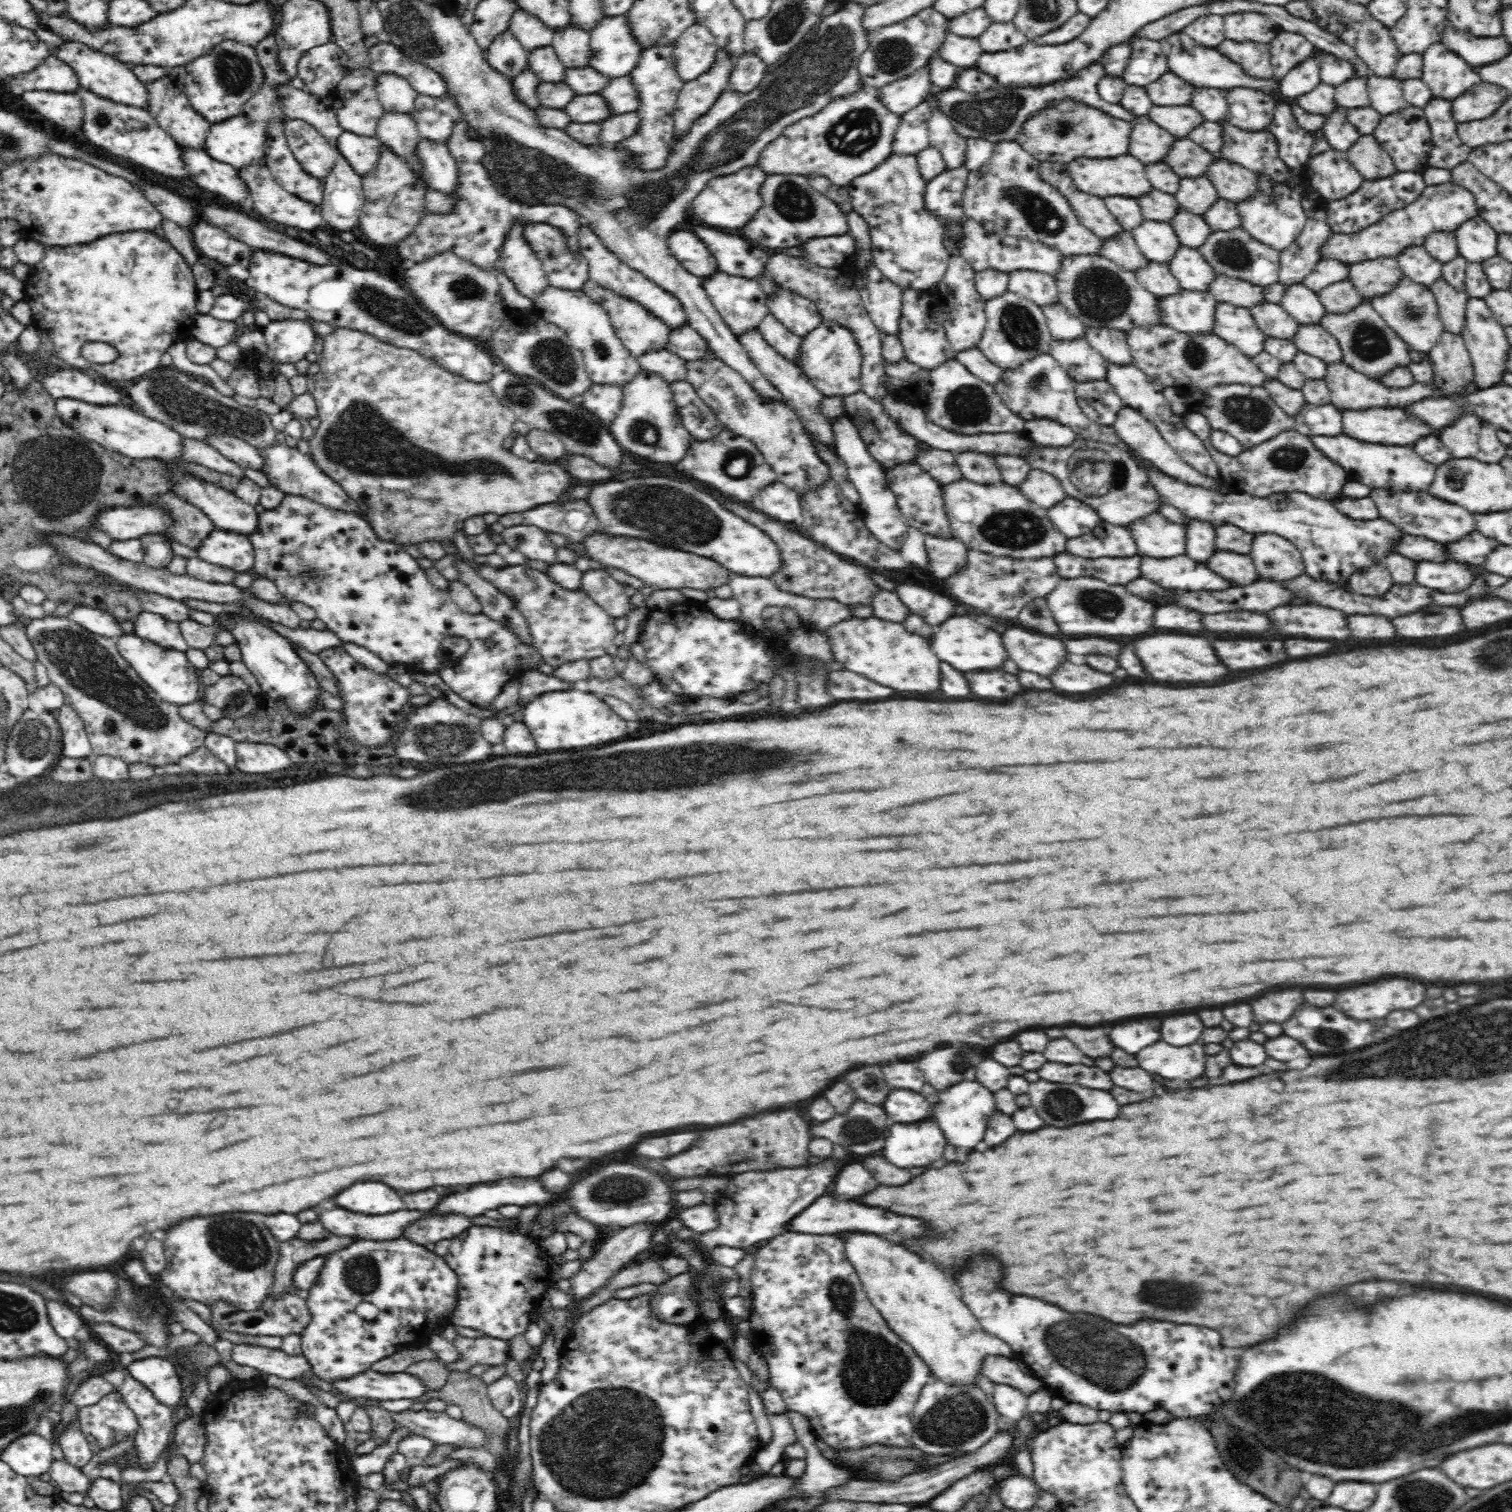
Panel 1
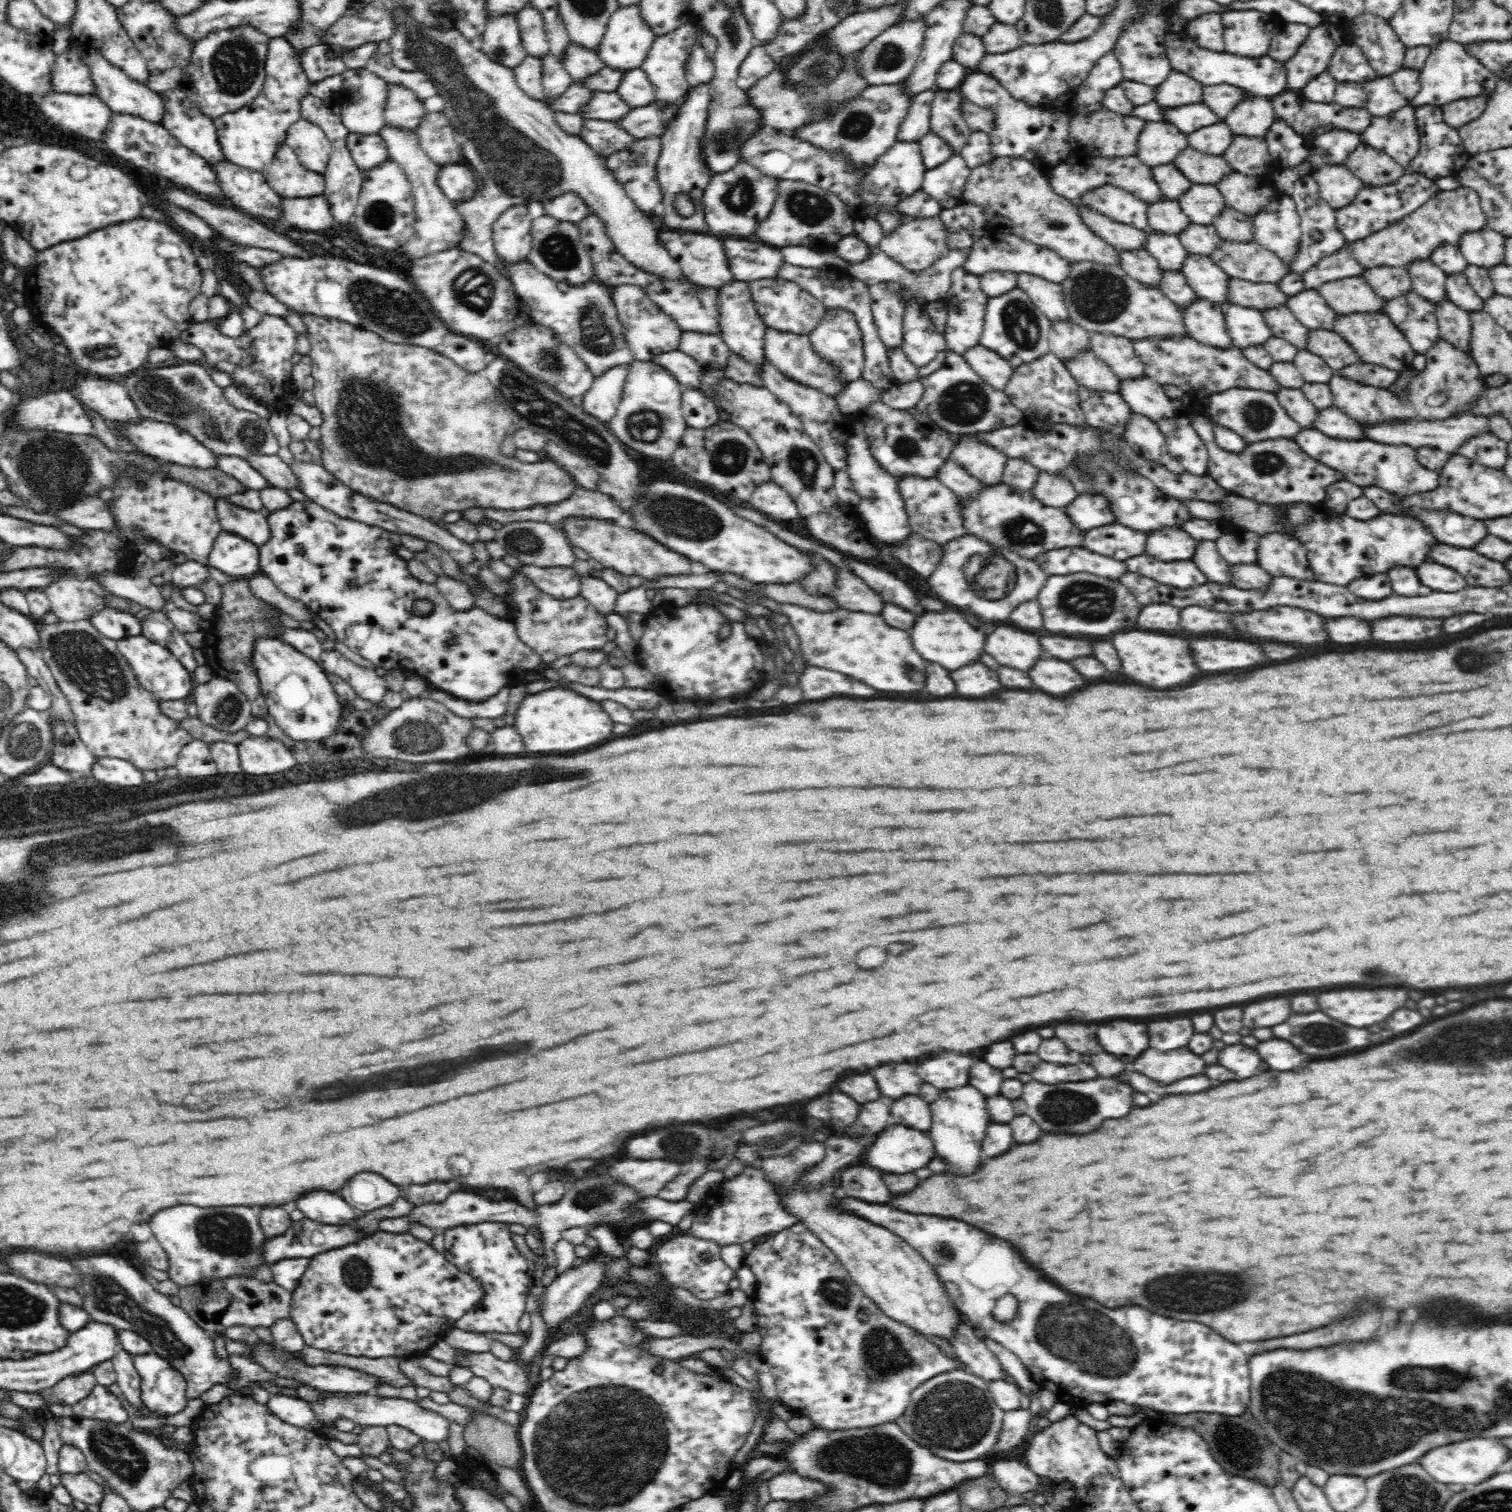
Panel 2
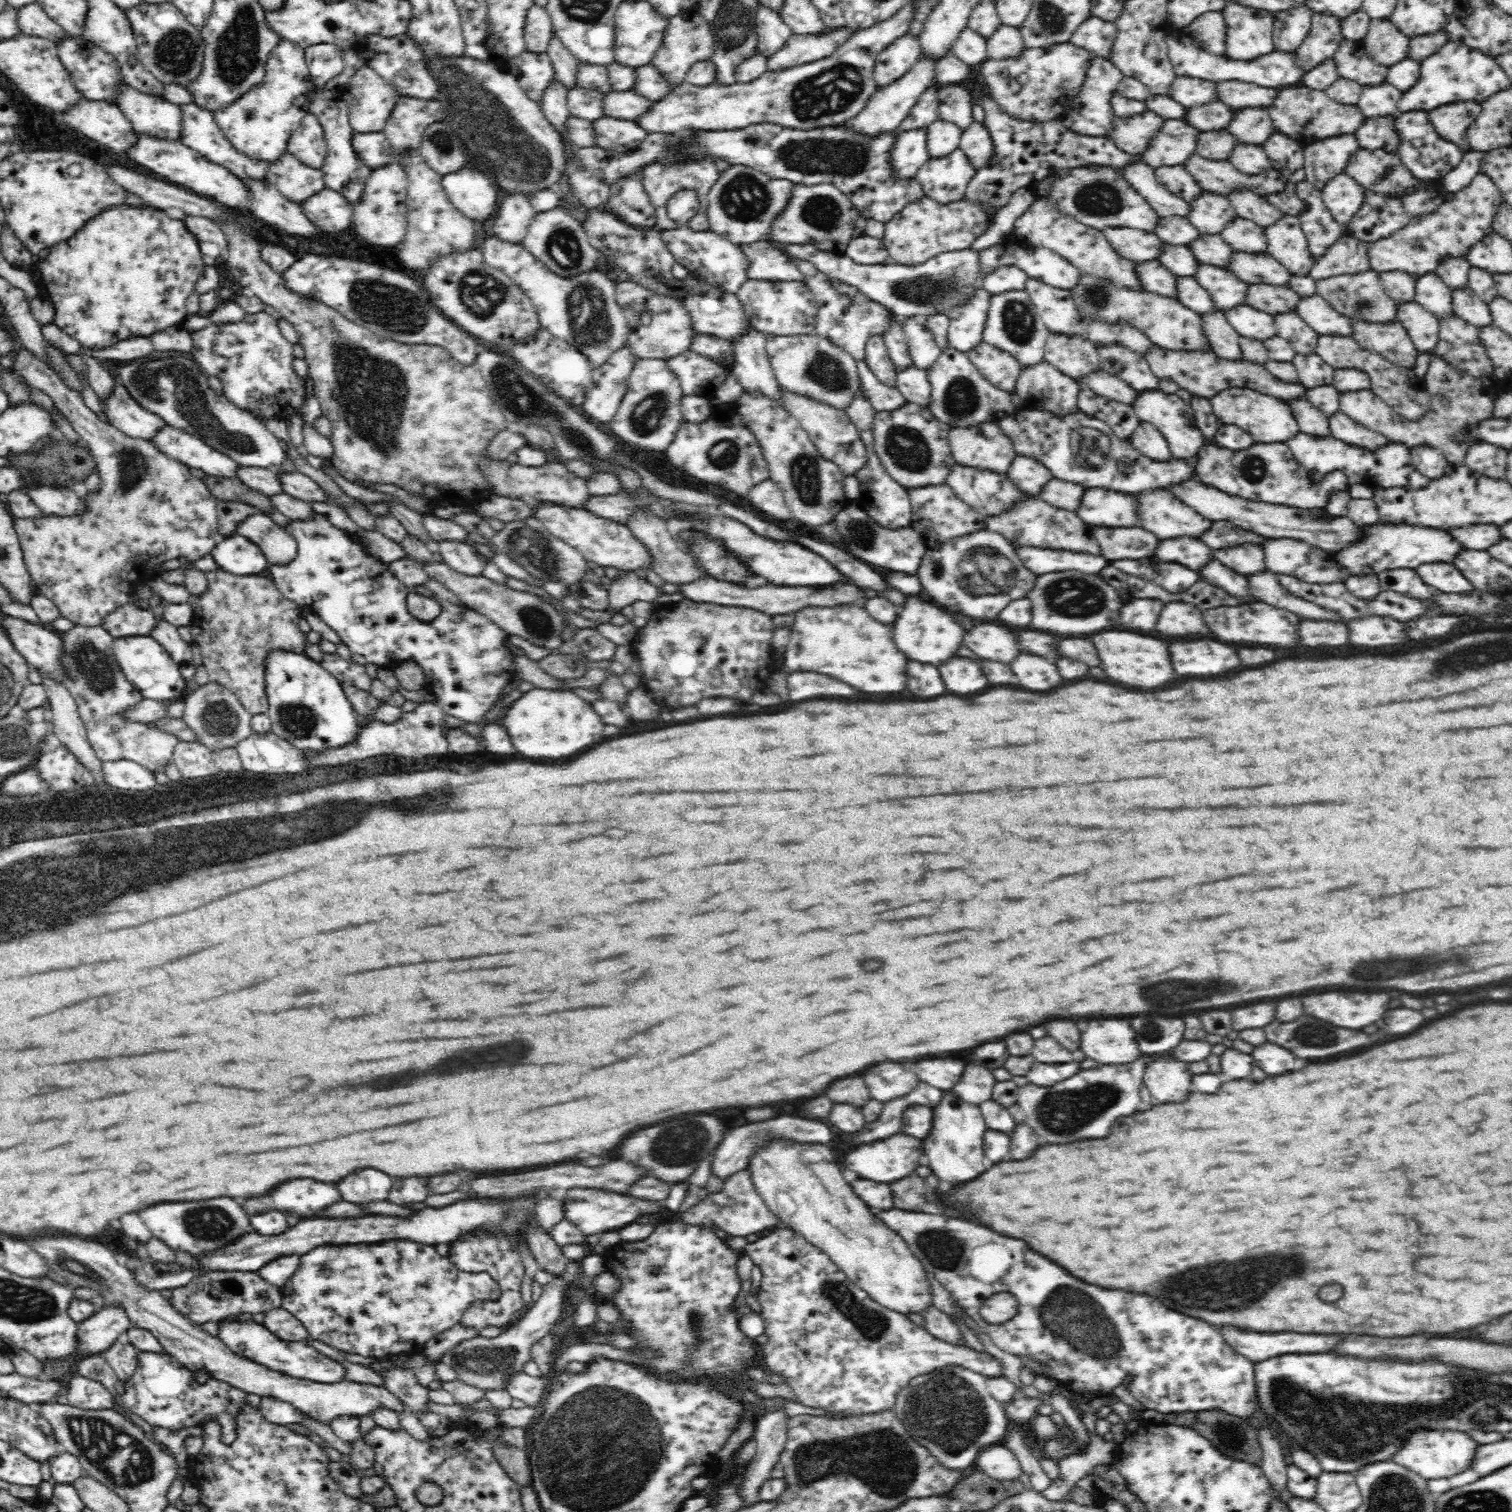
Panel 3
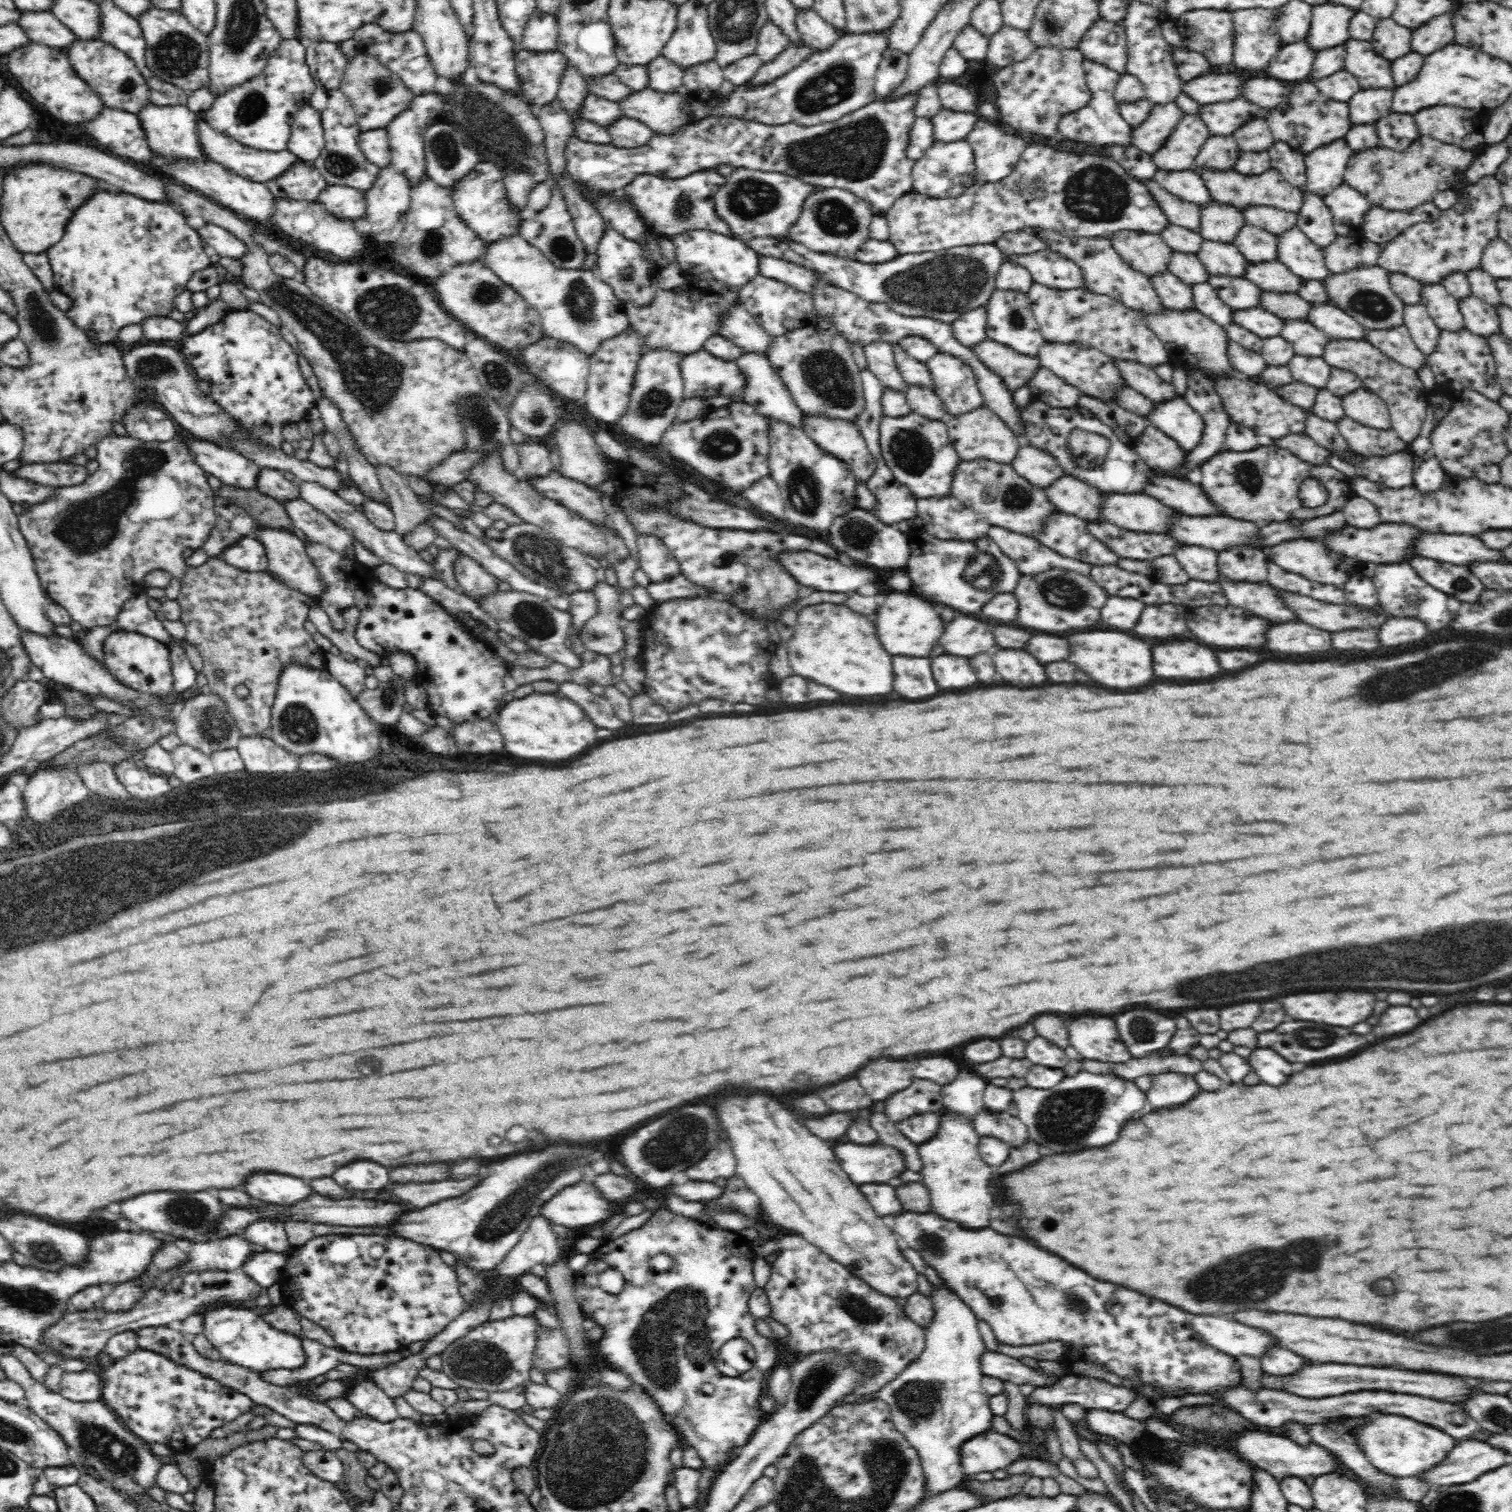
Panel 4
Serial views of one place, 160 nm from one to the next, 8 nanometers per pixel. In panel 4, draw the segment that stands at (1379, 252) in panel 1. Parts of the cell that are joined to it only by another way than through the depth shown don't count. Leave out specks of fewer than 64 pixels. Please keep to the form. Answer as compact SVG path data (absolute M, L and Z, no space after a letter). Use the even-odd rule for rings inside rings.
M1494 176L1485 177L1478 185L1466 186L1458 192L1458 203L1452 208L1440 211L1438 218L1431 222L1414 224L1404 230L1399 236L1383 245L1378 265L1393 273L1420 281L1423 285L1441 284L1442 280L1453 273L1470 273L1481 268L1482 256L1486 246L1499 238L1499 213L1505 208L1500 184Z

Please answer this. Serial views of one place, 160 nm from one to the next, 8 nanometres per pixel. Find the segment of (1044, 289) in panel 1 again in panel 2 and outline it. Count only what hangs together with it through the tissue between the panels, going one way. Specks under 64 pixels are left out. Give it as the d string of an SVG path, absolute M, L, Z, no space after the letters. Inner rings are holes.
M1018 274L1018 288L1024 290L1034 305L1051 322L1071 321L1065 304L1062 285L1050 282L1033 274Z

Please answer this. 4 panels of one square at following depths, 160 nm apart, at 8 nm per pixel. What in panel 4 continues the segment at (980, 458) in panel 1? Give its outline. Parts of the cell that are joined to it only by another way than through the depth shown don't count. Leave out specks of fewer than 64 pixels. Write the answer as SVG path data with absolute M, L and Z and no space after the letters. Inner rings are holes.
M979 406L970 412L954 415L947 422L949 438L960 460L988 458L1000 463L1011 463L1017 455L1022 441L1006 423L988 407Z

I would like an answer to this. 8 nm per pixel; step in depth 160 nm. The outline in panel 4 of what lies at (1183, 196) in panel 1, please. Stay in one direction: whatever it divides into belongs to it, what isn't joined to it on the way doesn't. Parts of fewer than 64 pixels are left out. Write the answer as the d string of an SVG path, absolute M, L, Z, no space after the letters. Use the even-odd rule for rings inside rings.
M1213 200L1200 210L1201 236L1204 240L1233 244L1247 226L1243 211L1232 206L1222 205Z

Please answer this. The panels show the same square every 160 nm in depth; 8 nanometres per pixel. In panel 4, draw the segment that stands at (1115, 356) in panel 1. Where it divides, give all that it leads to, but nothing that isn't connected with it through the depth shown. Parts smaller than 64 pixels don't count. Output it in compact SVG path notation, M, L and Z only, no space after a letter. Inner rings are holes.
M1114 359L1114 363L1120 369L1120 375L1126 381L1127 386L1137 390L1151 401L1162 404L1182 397L1176 391L1178 388L1174 386L1174 383L1160 378L1153 367L1117 359Z

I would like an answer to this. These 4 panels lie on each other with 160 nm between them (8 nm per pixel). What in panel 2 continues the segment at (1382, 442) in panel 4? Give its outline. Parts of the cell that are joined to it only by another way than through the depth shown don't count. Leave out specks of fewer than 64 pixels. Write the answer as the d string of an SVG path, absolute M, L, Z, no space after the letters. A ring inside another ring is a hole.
M1338 408L1322 410L1322 418L1318 418L1318 430L1339 440L1366 440L1362 424L1358 424L1355 420L1350 420Z

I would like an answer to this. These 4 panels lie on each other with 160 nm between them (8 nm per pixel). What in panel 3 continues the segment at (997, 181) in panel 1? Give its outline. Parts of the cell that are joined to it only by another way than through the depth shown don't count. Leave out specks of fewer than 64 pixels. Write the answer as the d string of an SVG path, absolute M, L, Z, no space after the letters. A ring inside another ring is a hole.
M1038 198L1030 209L1026 210L1020 218L1015 221L1013 231L1020 241L1029 243L1035 247L1044 247L1053 250L1056 254L1070 261L1081 274L1107 280L1115 286L1129 288L1134 293L1142 292L1142 283L1136 273L1134 261L1122 258L1117 250L1106 239L1102 231L1096 231L1090 227L1080 225L1072 218L1061 216L1057 212L1054 202L1050 199Z

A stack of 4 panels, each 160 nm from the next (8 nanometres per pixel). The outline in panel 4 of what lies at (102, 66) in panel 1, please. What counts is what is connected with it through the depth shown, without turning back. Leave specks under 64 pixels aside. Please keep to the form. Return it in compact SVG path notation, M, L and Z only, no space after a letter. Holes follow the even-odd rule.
M146 106L138 117L142 119L142 127L146 131L146 138L152 152L164 163L173 165L177 163L208 163L211 161L202 142L200 142L200 119L202 115L190 110L187 106Z

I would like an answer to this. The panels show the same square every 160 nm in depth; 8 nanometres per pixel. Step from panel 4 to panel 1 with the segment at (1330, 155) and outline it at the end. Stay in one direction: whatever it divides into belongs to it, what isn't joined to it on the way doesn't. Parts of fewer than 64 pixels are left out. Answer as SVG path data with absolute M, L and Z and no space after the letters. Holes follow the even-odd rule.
M1338 106L1323 123L1323 136L1334 153L1346 153L1360 138L1361 134L1343 117L1346 108Z

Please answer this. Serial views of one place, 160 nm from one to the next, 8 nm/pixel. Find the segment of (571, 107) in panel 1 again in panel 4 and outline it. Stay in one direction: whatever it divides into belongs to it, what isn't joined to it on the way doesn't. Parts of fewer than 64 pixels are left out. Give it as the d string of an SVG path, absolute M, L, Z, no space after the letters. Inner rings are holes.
M650 87L634 92L630 98L618 102L624 116L646 123L655 134L674 136L696 120L686 115L684 104L693 96L676 90L663 93Z

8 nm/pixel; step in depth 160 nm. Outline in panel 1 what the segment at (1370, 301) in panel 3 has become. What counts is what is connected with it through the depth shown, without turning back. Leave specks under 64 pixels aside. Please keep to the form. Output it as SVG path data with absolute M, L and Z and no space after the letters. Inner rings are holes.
M1350 278L1329 284L1319 290L1317 294L1328 313L1344 314L1356 306L1372 300L1363 297Z

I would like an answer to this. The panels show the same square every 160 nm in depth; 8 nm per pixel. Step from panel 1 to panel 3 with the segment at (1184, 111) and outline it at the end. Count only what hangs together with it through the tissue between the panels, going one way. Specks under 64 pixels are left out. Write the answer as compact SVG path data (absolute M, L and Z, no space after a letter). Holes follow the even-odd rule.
M1212 102L1212 104L1188 110L1186 118L1188 118L1188 122L1192 126L1200 128L1202 132L1208 132L1208 130L1218 131L1228 128L1228 124L1232 122L1234 114L1236 114L1236 110L1226 106L1224 102Z

